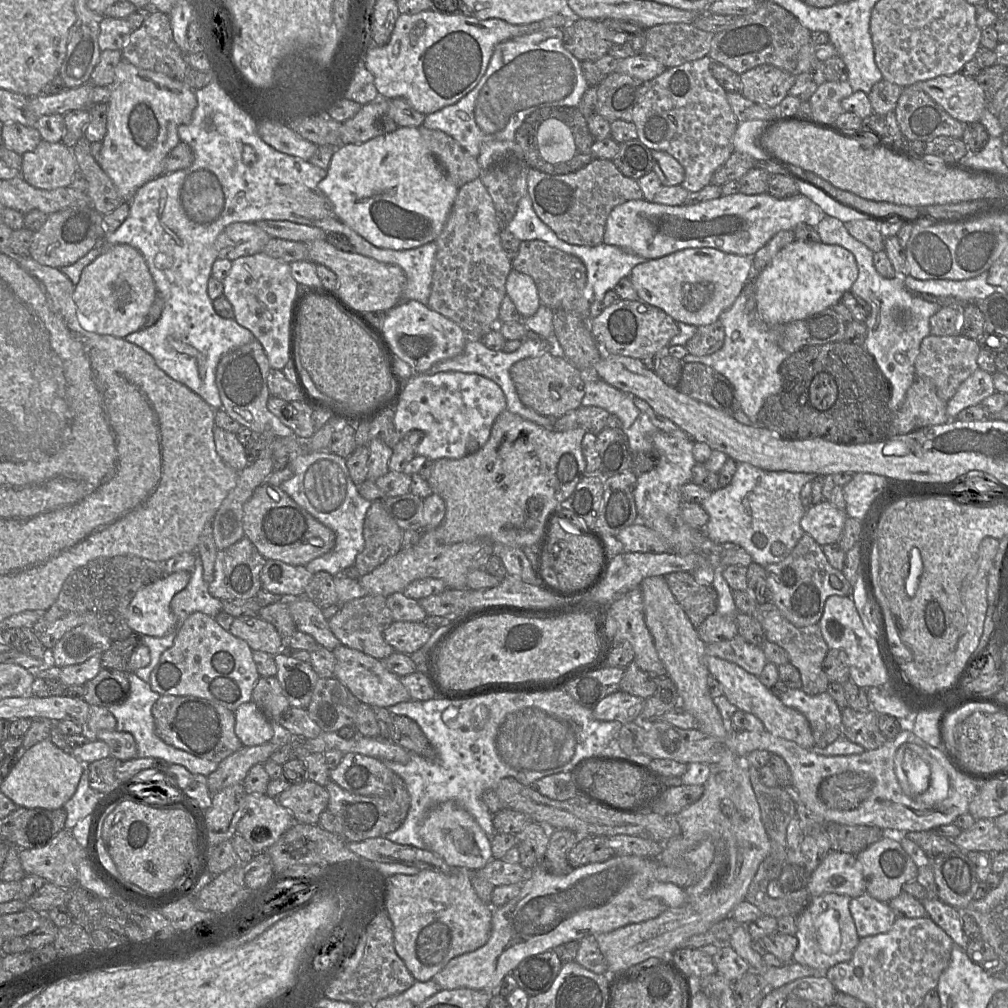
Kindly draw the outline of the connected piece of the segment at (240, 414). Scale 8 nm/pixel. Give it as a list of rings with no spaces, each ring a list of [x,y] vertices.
[[[254,339],[224,354],[216,369],[216,384],[222,401],[222,409],[243,427],[261,436],[287,437],[295,435],[268,409],[271,393],[268,388],[270,364],[262,344]]]

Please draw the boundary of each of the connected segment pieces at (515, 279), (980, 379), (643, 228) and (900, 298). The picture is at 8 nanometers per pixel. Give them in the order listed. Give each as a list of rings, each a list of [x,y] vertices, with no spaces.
[[[512,269],[510,274],[508,275],[506,282],[506,291],[507,295],[515,304],[517,310],[522,316],[522,322],[524,318],[528,318],[533,316],[542,305],[539,297],[537,286],[533,280],[533,278],[524,273],[518,272],[515,269]]]
[[[978,368],[960,384],[954,396],[947,402],[947,415],[956,420],[963,409],[981,403],[982,400],[996,392],[992,374]]]
[[[740,192],[691,205],[670,206],[644,199],[630,200],[616,206],[609,214],[603,242],[647,260],[686,248],[702,247],[753,256],[778,232],[793,231],[798,224],[805,223],[810,202],[813,201],[800,193],[776,198],[769,193],[745,195]]]
[[[824,215],[814,228],[822,243],[842,246],[855,257],[858,277],[851,287],[851,292],[862,298],[870,306],[870,315],[865,321],[867,337],[863,346],[875,357],[891,383],[889,409],[895,413],[902,406],[907,390],[916,378],[915,361],[920,352],[922,340],[931,334],[930,318],[941,308],[937,303],[913,296],[908,289],[929,294],[936,298],[955,297],[961,300],[982,300],[996,292],[997,287],[988,284],[988,271],[965,280],[920,280],[911,275],[906,276],[904,280],[902,277],[884,278],[874,267],[874,252],[850,235],[844,223],[840,220]]]

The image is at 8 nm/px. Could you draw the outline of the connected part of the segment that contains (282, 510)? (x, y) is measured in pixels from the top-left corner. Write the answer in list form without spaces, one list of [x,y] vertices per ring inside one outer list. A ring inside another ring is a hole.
[[[264,482],[244,504],[244,535],[266,560],[280,560],[293,566],[305,566],[313,559],[330,552],[336,534],[299,506],[278,486]]]

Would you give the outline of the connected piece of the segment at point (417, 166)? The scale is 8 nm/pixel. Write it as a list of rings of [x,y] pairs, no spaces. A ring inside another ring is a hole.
[[[398,127],[364,143],[335,147],[327,176],[319,183],[319,188],[333,203],[338,218],[376,247],[407,250],[435,241],[457,197],[459,188],[442,169],[418,128]]]

